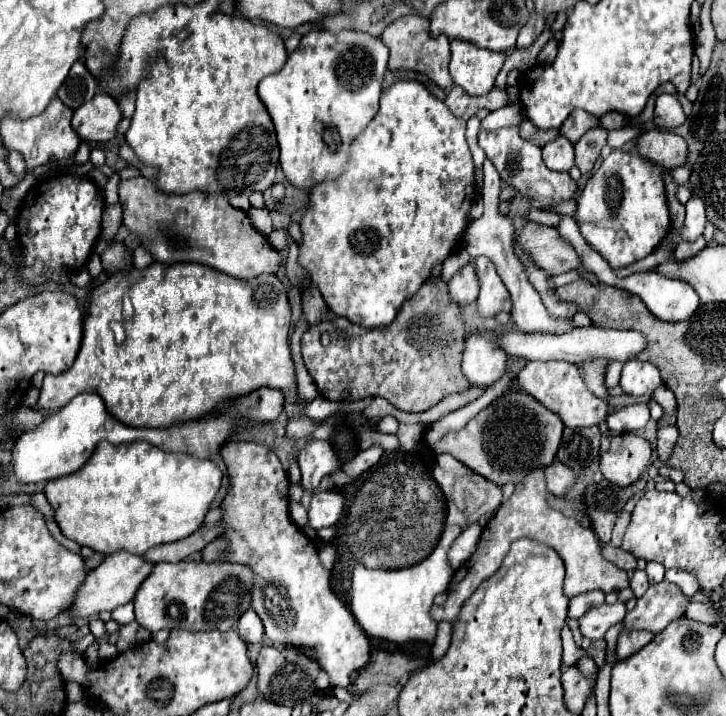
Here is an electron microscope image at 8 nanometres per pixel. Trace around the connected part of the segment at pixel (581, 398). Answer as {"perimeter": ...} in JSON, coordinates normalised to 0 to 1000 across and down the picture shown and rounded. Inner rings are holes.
{"perimeter":[[[727,504],[725,513],[713,521],[713,541],[741,557],[749,568],[769,577],[780,596],[813,596],[832,594],[837,582],[837,563],[824,557],[810,538],[804,535],[802,518],[796,510],[780,504]]]}

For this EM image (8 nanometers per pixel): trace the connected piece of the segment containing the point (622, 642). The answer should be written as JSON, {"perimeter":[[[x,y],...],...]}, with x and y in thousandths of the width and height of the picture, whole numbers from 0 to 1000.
{"perimeter":[[[857,881],[851,890],[851,904],[848,904],[848,915],[851,920],[865,920],[873,912],[879,912],[887,901],[893,901],[898,895],[898,884],[895,881]]]}

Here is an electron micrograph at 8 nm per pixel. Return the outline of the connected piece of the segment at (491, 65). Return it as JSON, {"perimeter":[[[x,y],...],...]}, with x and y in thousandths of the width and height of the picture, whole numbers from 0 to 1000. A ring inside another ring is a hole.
{"perimeter":[[[623,57],[620,105],[645,133],[669,133],[694,91],[697,74],[661,68],[645,57]]]}

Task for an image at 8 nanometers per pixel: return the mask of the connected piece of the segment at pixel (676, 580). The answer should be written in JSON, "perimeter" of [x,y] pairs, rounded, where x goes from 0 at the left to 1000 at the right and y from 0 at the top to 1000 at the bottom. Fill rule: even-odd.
{"perimeter":[[[926,793],[917,796],[917,811],[934,817],[934,823],[937,823],[945,834],[953,834],[953,831],[961,828],[961,823],[964,823],[960,807],[953,803],[953,800],[937,795]]]}

